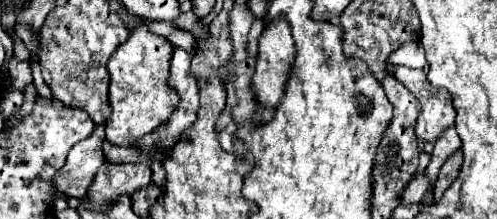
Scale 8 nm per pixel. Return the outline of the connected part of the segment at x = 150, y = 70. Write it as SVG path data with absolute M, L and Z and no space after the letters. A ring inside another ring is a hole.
M141 23L137 29L131 29L129 39L119 45L115 55L109 59L107 69L111 73L109 99L113 113L105 123L107 141L113 145L133 145L145 133L155 131L159 125L167 123L167 117L179 105L179 93L167 85L169 67L173 57L173 43L149 29L147 23Z

